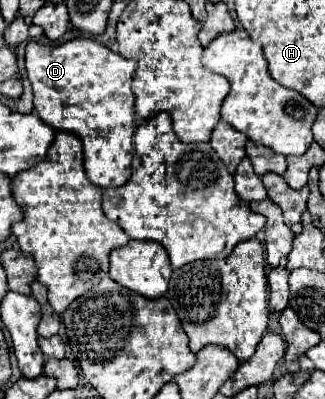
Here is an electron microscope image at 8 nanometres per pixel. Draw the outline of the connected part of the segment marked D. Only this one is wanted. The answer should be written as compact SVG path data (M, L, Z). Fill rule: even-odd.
M71 39L67 43L57 45L43 45L31 41L25 51L25 69L27 77L33 85L35 95L35 109L39 117L59 131L75 133L85 145L85 173L91 183L97 187L119 187L127 183L131 177L131 159L133 159L133 133L137 129L135 115L133 115L133 91L131 79L137 69L133 59L125 59L119 53L113 53L105 45L93 39Z

